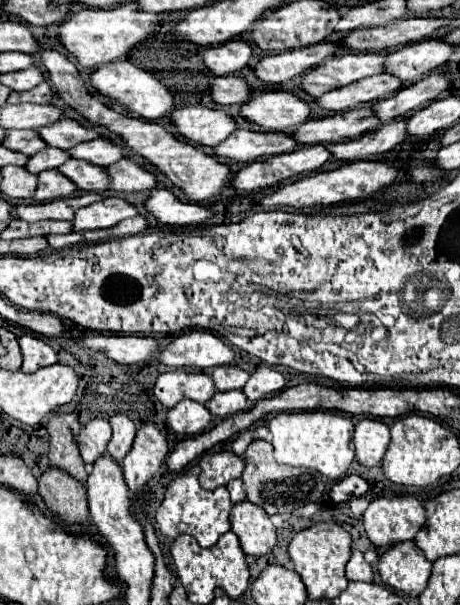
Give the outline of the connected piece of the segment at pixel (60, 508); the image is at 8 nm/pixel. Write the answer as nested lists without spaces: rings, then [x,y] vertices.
[[[49,467],[39,477],[39,495],[47,509],[63,521],[85,523],[89,519],[85,485],[59,467]]]

